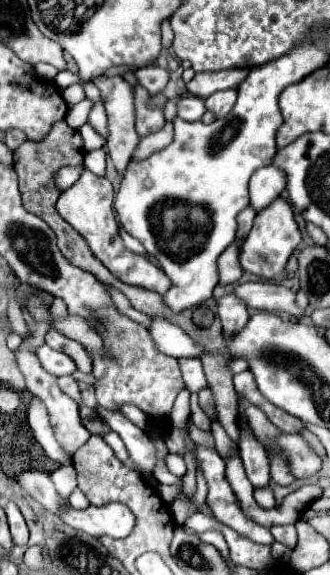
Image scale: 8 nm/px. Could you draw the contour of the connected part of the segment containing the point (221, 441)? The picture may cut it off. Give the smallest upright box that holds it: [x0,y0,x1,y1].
[211,421,237,457]

